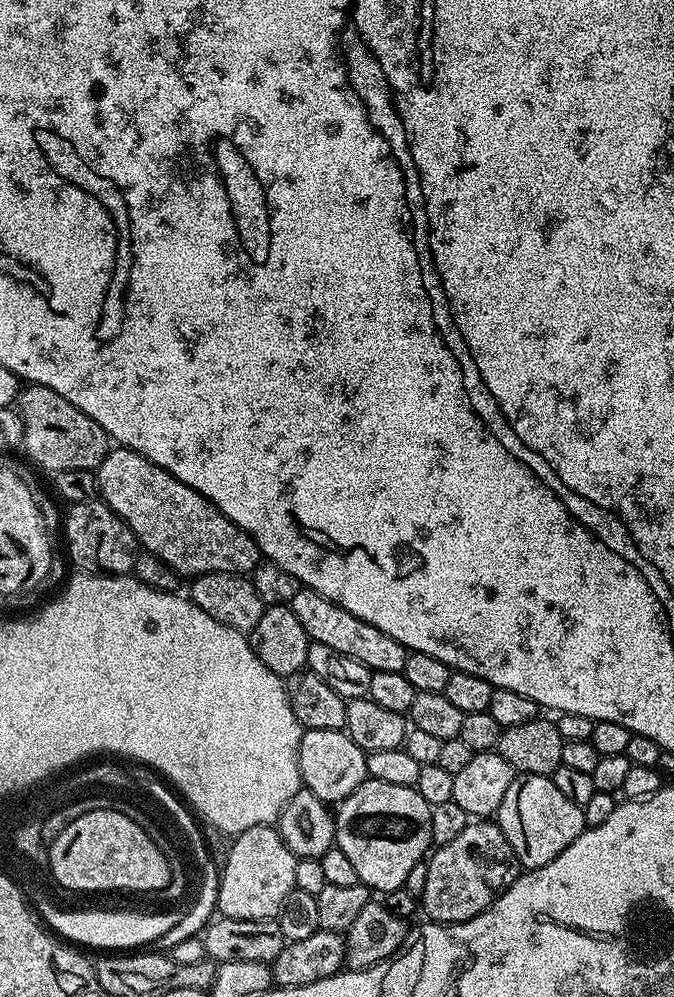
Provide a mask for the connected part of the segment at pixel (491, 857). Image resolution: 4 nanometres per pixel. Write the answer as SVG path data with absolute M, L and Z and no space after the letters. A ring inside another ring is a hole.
M488 818L469 822L454 842L439 845L427 865L422 912L428 915L425 917L429 921L438 924L457 924L486 911L494 899L492 888L503 890L518 875L516 855L510 850L510 842L506 842L506 834L502 834L499 824Z

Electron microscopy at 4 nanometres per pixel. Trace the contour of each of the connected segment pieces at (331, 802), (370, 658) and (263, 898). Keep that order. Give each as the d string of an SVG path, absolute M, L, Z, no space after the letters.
M343 730L301 731L298 766L301 785L318 794L329 806L339 805L361 782L369 779L367 755Z
M303 586L298 590L298 594L294 594L290 607L294 618L302 622L302 630L306 630L311 643L331 646L333 650L338 650L338 654L350 654L350 658L358 658L358 662L362 662L373 672L378 670L403 672L408 649L394 642L390 634L382 634L378 626L370 626L370 622L362 622L362 618L354 618L350 610L342 610L342 606Z
M267 824L250 826L250 830L240 833L231 843L230 856L219 873L216 896L219 915L247 920L273 919L280 913L286 894L296 887L294 866L298 858L282 842L279 831Z

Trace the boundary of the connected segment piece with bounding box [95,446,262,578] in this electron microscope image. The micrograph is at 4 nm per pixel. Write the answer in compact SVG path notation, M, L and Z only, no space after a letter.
M113 447L100 467L95 469L95 474L99 499L108 504L110 510L114 510L114 514L130 526L130 530L134 530L143 551L162 558L162 562L166 562L166 566L173 568L182 578L195 578L211 572L251 574L261 563L260 548L250 534L230 522L230 518L218 511L205 496L198 494L198 490L186 486L186 482L174 478L174 474L162 470L162 466L150 462L142 454L129 448Z

